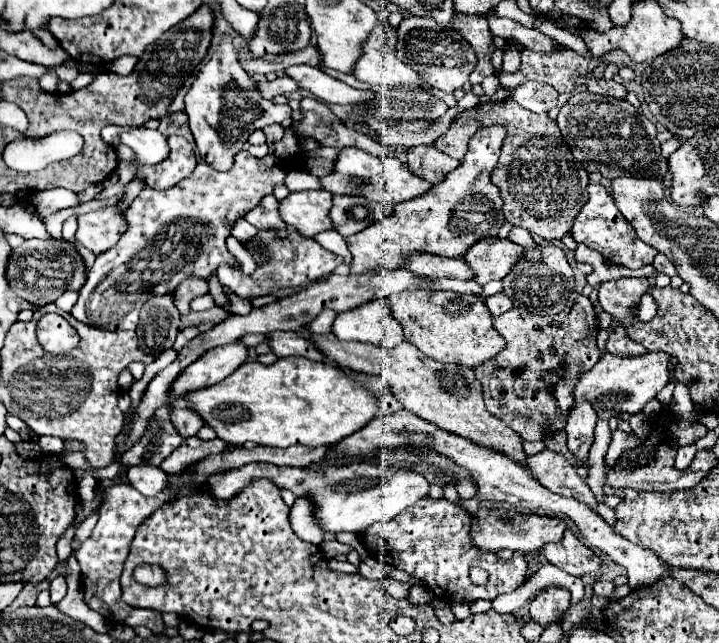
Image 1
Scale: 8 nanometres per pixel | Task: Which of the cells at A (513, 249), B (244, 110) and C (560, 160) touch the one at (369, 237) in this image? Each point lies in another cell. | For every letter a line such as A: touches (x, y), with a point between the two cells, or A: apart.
A: touches (478, 241)
B: apart
C: touches (495, 164)

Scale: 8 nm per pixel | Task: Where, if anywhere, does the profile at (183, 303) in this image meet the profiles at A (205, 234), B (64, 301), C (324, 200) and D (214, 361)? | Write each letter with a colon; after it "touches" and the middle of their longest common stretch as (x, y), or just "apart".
A: touches (186, 280)
B: apart
C: apart
D: apart

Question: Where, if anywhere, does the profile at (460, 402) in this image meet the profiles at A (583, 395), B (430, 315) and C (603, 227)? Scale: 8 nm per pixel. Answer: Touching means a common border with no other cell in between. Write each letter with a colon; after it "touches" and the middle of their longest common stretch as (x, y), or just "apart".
A: apart
B: touches (436, 359)
C: apart

